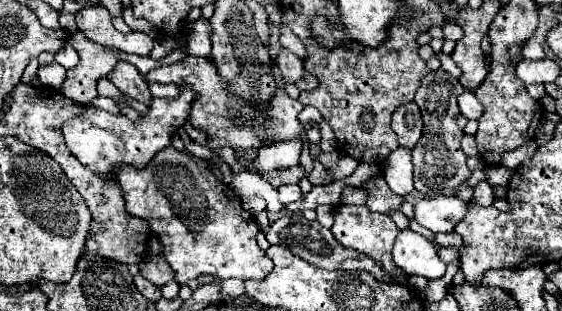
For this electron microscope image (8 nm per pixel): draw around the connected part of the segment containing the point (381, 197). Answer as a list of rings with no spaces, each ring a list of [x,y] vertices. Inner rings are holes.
[[[372,178],[368,182],[362,184],[362,188],[368,192],[368,200],[366,200],[366,208],[370,212],[380,212],[380,214],[388,214],[388,212],[396,212],[400,210],[404,198],[398,194],[392,194],[390,188],[386,186],[384,178]]]

